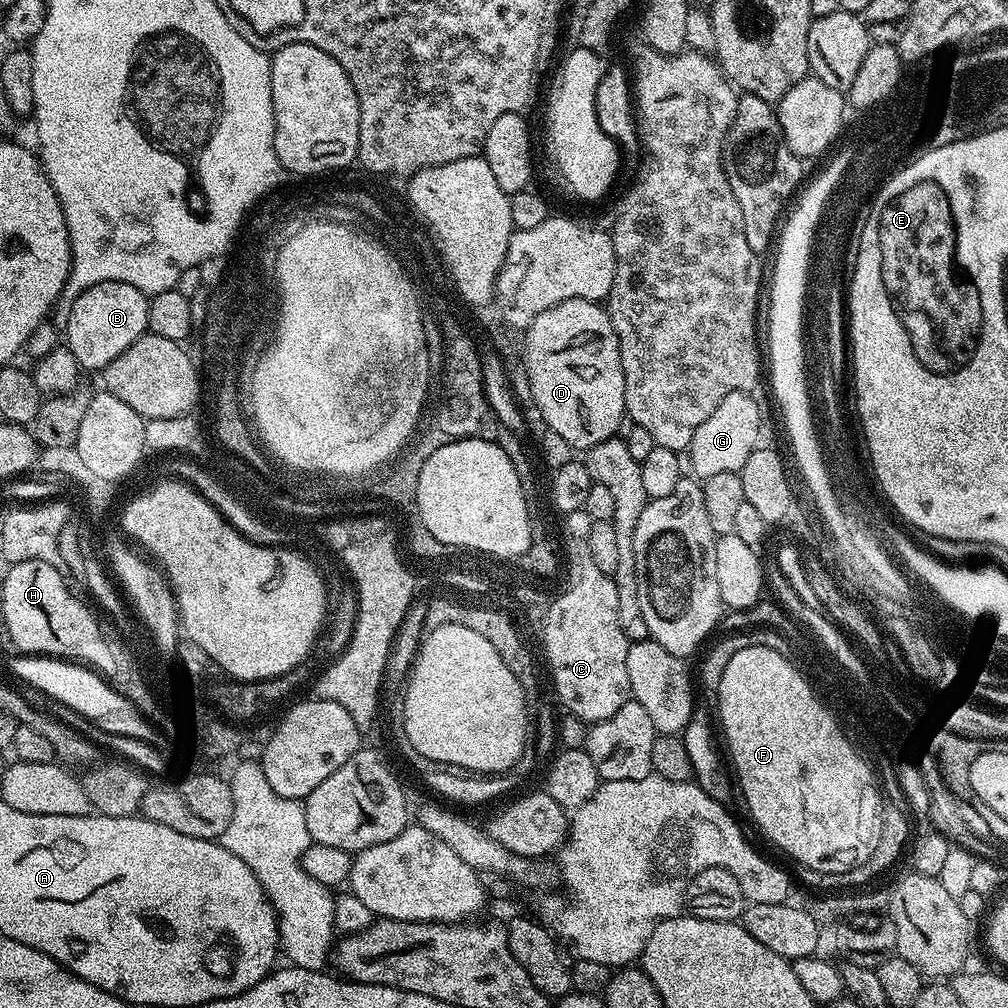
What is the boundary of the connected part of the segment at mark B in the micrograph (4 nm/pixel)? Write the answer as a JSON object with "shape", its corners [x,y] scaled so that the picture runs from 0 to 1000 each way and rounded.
{"shape":[[[97,280],[70,299],[67,310],[65,344],[77,355],[80,366],[107,364],[117,351],[121,351],[138,333],[147,329],[148,295],[141,288],[125,280]]]}

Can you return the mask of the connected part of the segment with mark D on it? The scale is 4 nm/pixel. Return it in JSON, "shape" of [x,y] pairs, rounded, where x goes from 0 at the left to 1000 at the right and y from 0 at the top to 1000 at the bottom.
{"shape":[[[563,298],[546,308],[538,308],[522,326],[518,365],[523,369],[528,388],[527,400],[536,408],[543,428],[558,431],[568,446],[582,446],[611,433],[619,412],[619,372],[613,335],[602,309],[589,298]]]}

